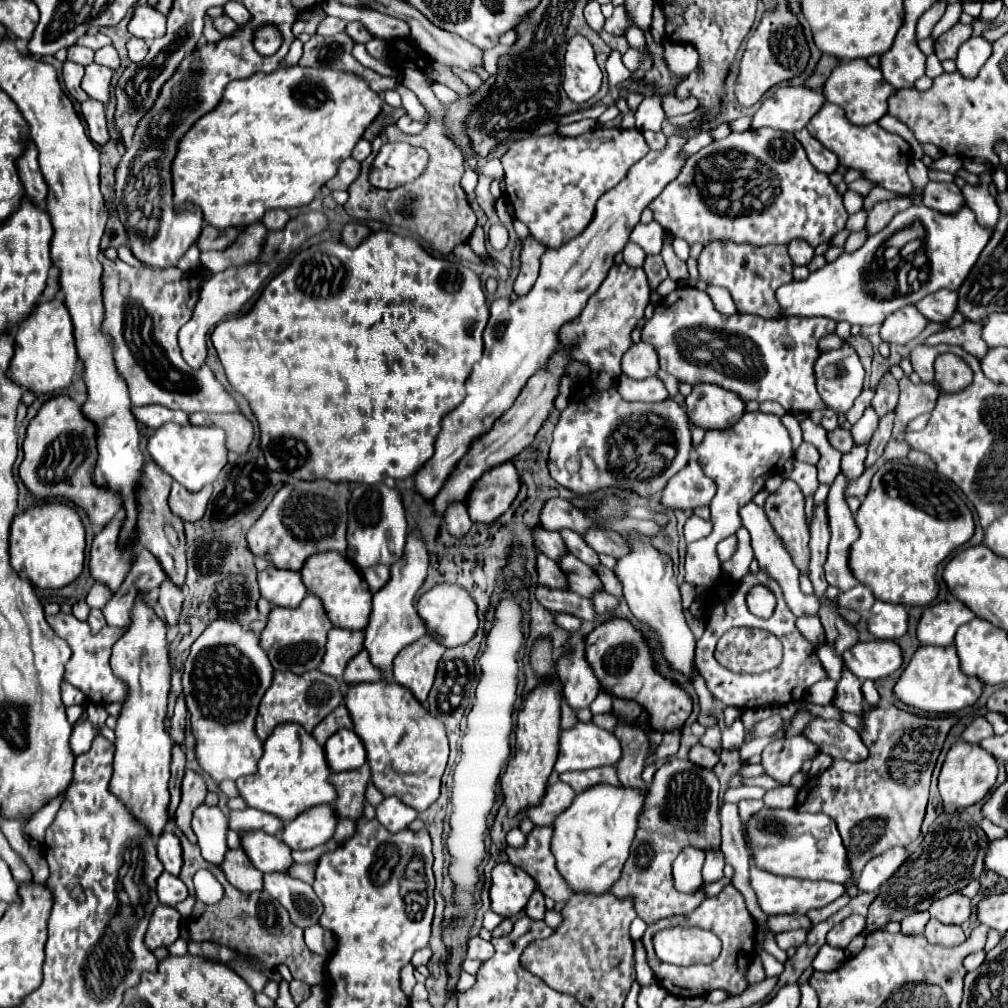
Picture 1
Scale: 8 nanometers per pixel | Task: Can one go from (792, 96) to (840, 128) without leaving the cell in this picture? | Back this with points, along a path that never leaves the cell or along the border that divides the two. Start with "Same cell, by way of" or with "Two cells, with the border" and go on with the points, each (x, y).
Two cells, with the border (806, 128), (813, 115), (826, 102)

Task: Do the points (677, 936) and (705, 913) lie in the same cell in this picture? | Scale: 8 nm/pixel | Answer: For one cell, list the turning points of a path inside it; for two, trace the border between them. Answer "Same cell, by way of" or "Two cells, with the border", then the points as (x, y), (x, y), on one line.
Two cells, with the border (721, 952), (723, 944), (719, 936), (715, 935), (712, 931), (701, 929), (699, 926), (670, 926), (655, 933), (652, 940)

